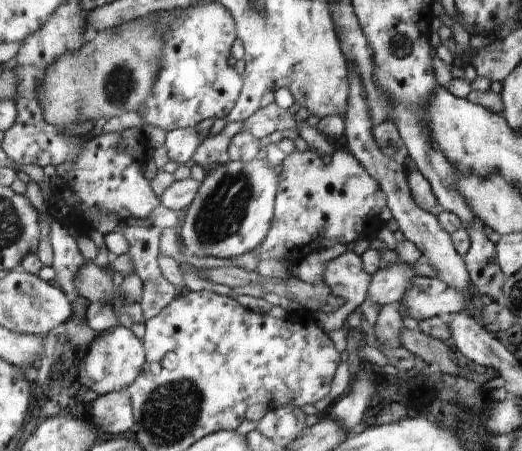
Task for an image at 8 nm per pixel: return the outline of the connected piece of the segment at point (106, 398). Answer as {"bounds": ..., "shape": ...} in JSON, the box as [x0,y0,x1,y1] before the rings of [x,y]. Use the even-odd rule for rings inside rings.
{"bounds":[87,390,135,435],"shape":[[[122,390],[98,396],[88,404],[87,415],[101,432],[121,435],[135,423],[129,391]]]}

